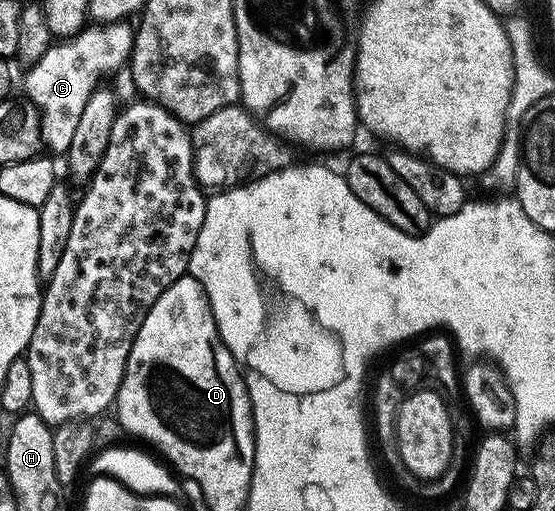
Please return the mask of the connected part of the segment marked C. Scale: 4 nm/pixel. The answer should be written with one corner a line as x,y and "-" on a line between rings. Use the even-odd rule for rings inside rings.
126,23
90,25
75,37
51,44
46,53
27,68
24,91
39,115
41,144
51,154
64,155
79,124
86,102
96,88
99,79
115,74
129,62
135,32

